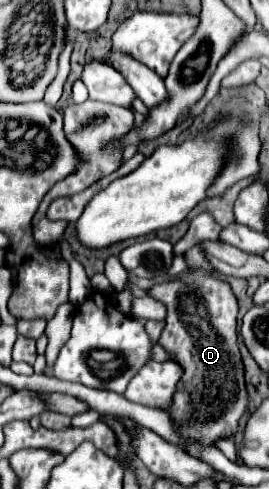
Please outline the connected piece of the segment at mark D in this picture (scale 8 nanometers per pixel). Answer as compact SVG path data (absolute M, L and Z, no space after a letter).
M188 271L172 281L150 287L146 293L166 307L166 327L164 337L160 335L160 345L184 367L184 377L174 395L172 421L182 437L200 443L232 437L248 399L236 335L238 305L230 285L208 275L208 271Z

